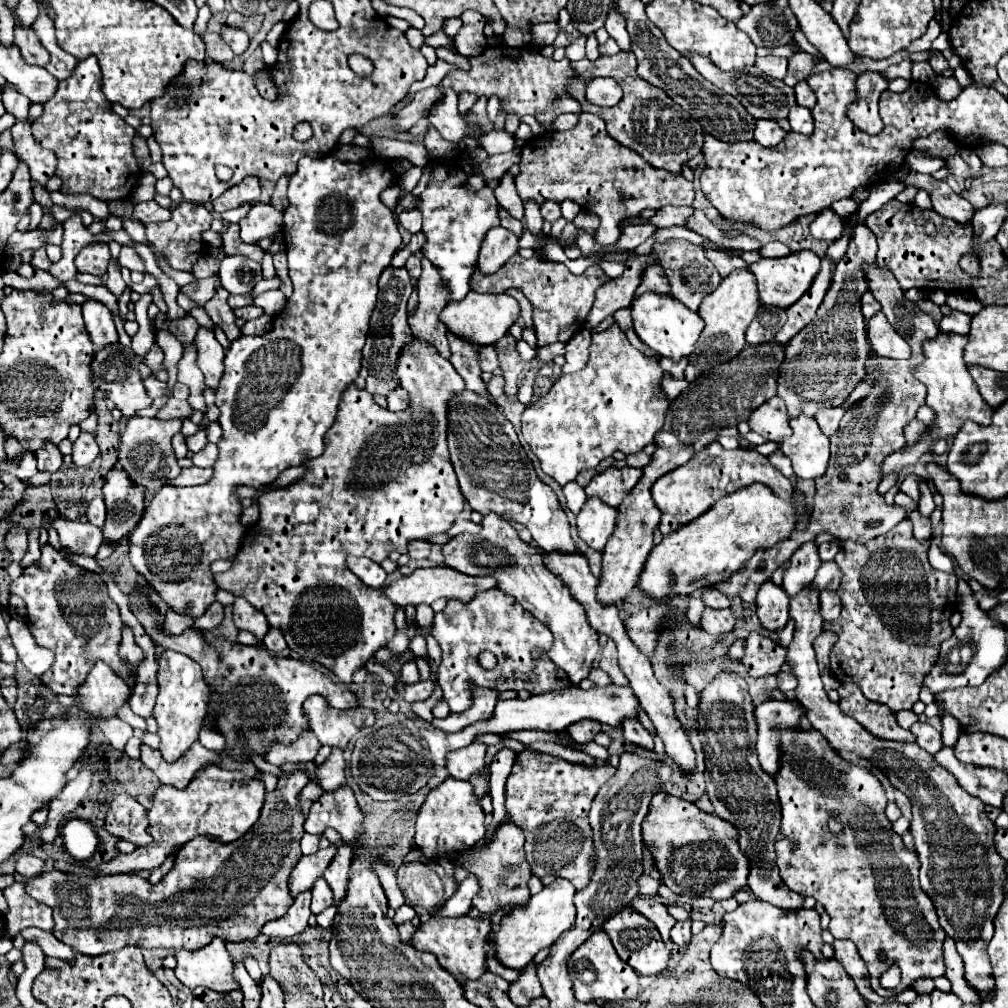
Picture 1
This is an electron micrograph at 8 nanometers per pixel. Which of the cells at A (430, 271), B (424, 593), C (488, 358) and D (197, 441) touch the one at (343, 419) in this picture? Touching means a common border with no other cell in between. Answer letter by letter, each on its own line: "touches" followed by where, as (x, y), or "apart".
A: touches (432, 345)
B: touches (387, 598)
C: apart
D: apart

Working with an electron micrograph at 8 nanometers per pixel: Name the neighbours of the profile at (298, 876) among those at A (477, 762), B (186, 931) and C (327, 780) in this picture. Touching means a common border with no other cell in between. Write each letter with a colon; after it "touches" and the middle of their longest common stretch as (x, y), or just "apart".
A: apart
B: touches (289, 877)
C: apart

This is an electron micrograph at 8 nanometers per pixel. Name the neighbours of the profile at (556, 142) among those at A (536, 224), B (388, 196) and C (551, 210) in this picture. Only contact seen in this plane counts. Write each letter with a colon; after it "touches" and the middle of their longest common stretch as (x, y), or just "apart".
A: touches (533, 200)
B: apart
C: touches (550, 199)

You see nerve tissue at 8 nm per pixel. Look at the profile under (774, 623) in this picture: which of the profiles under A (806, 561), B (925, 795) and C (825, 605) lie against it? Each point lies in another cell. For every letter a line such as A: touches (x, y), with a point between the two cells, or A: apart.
A: touches (786, 590)
B: touches (789, 607)
C: apart

